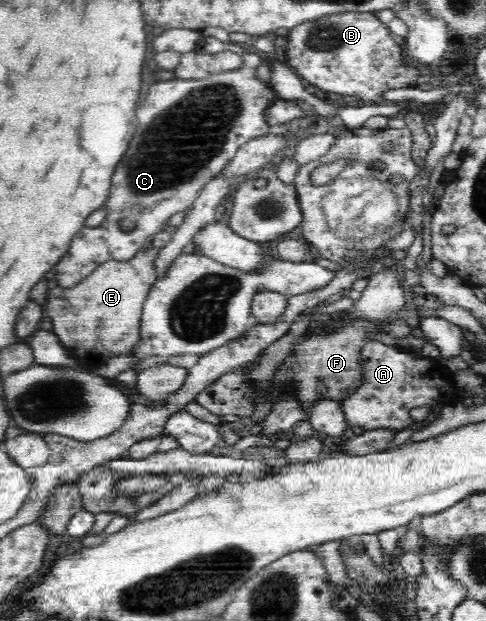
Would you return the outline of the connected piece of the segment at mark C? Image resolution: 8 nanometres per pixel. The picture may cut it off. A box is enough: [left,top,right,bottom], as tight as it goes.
[55,36,282,288]

